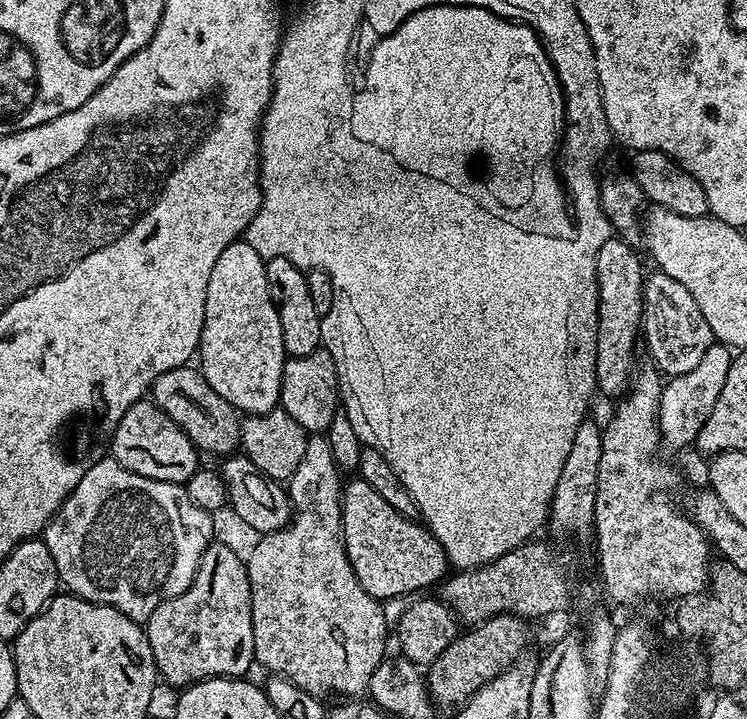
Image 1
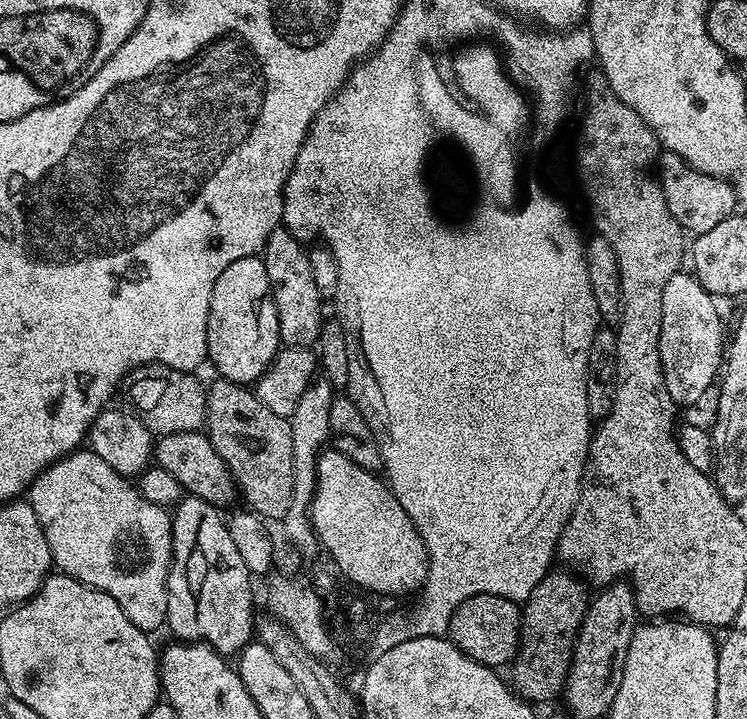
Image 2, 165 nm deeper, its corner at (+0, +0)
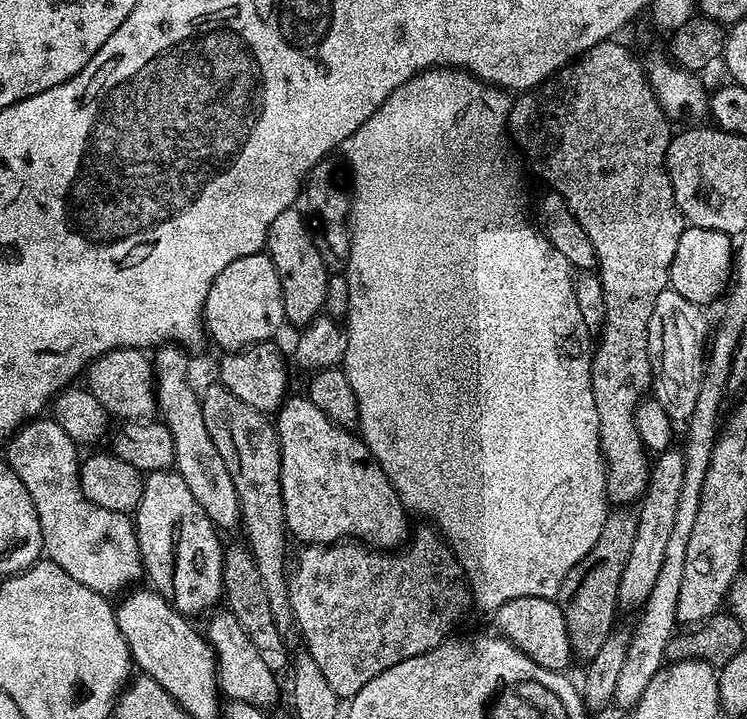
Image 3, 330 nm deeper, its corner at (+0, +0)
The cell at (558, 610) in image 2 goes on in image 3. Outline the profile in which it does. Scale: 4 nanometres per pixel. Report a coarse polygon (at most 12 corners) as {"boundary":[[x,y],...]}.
{"boundary":[[609,511],[598,542],[562,578],[577,661],[617,627],[618,582],[636,512]]}

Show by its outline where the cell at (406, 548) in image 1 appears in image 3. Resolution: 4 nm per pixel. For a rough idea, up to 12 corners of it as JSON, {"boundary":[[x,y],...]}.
{"boundary":[[307,395],[275,413],[301,545],[399,547],[410,516],[355,431]]}

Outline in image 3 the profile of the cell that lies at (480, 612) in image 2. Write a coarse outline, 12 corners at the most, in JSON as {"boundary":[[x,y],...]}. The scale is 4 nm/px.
{"boundary":[[514,598],[495,631],[538,666],[564,672],[574,657],[559,603]]}

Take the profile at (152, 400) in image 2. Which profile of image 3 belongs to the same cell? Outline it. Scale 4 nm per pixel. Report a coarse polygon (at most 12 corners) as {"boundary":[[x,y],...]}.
{"boundary":[[115,348],[86,369],[86,387],[121,421],[157,415],[154,364]]}

